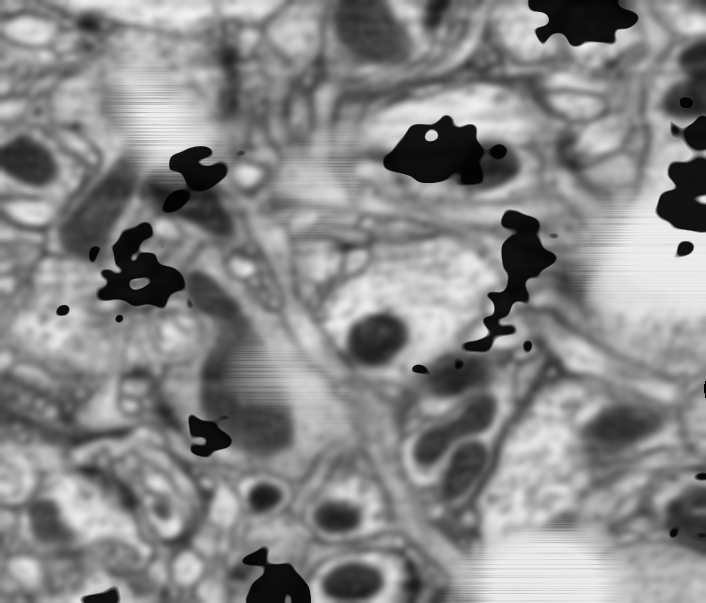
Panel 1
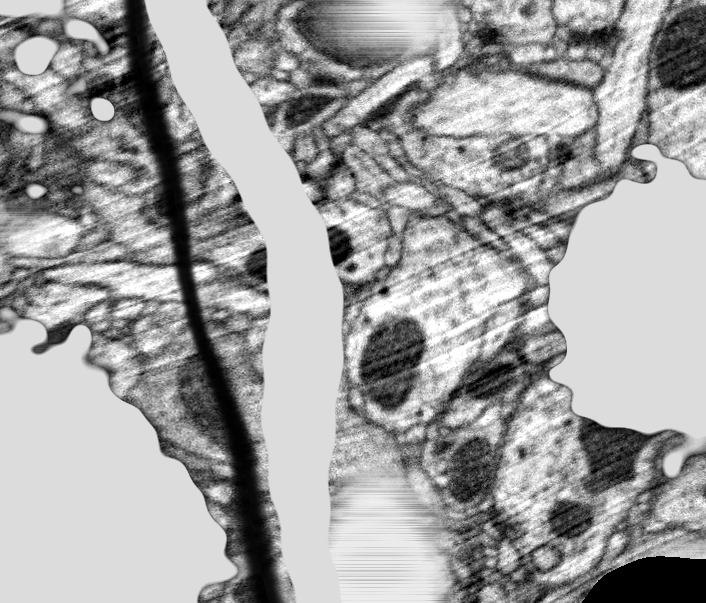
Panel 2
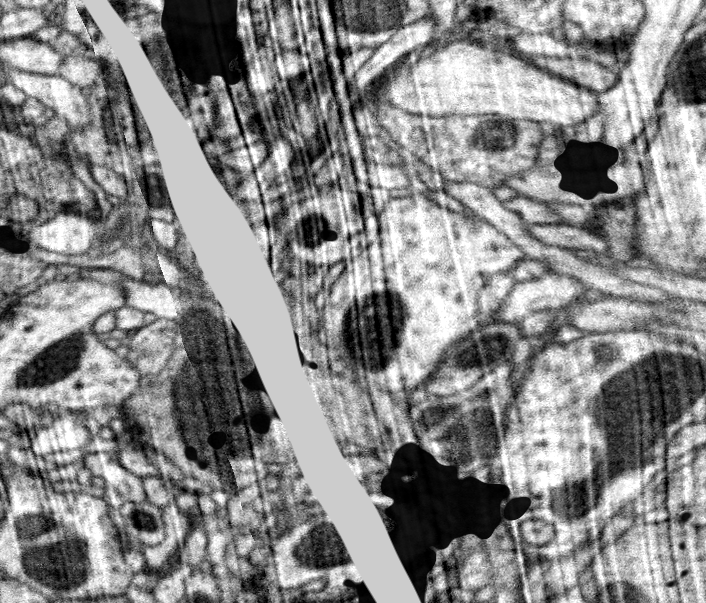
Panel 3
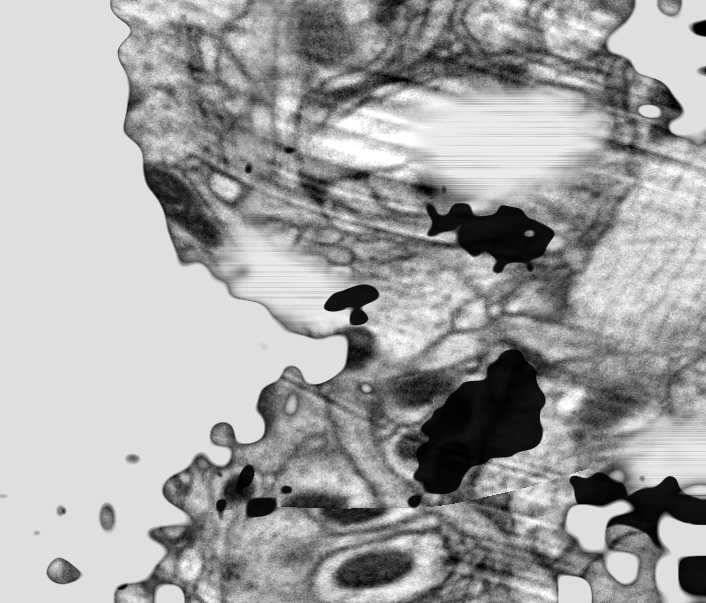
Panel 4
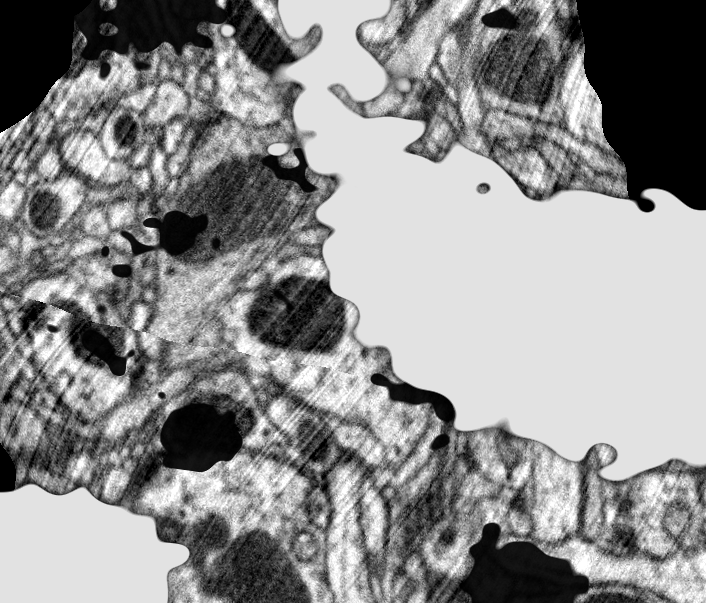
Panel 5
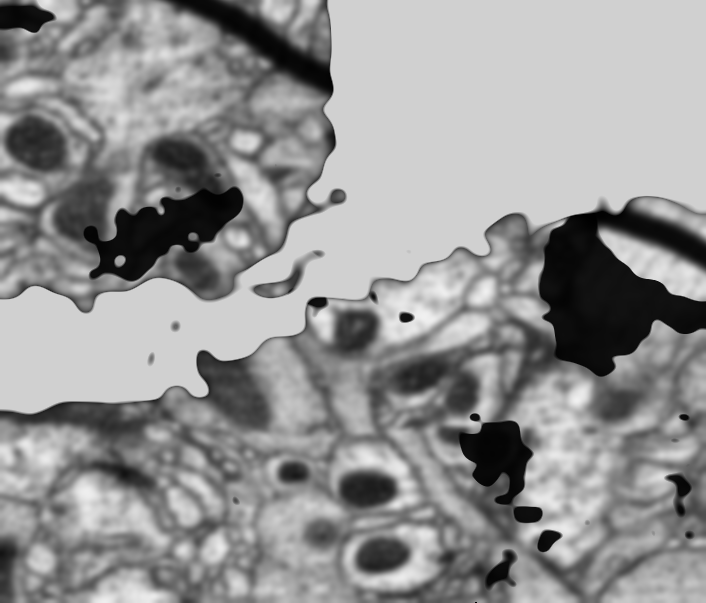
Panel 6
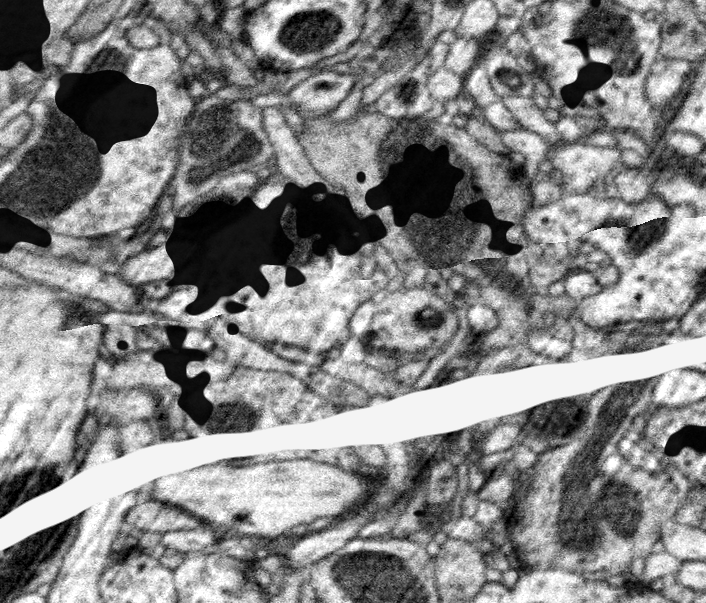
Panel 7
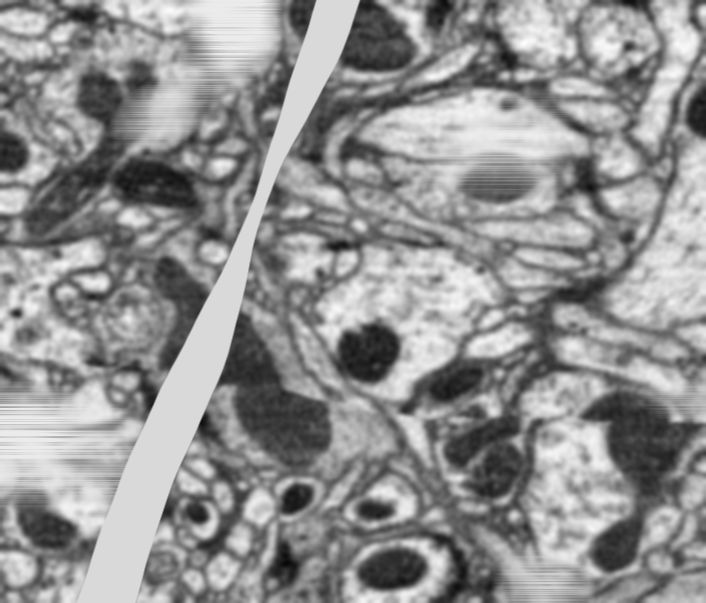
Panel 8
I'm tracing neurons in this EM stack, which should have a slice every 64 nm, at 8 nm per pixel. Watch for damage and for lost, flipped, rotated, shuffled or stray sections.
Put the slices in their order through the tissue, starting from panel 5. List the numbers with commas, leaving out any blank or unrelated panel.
5, 2, 3, 7, 8, 1, 4, 6

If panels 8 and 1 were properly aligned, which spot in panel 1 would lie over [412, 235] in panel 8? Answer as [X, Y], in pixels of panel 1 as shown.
[417, 228]

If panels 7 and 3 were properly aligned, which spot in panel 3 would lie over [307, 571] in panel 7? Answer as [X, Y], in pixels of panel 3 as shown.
[428, 6]

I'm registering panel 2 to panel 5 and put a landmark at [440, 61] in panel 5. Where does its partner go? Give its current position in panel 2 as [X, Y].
[130, 179]

